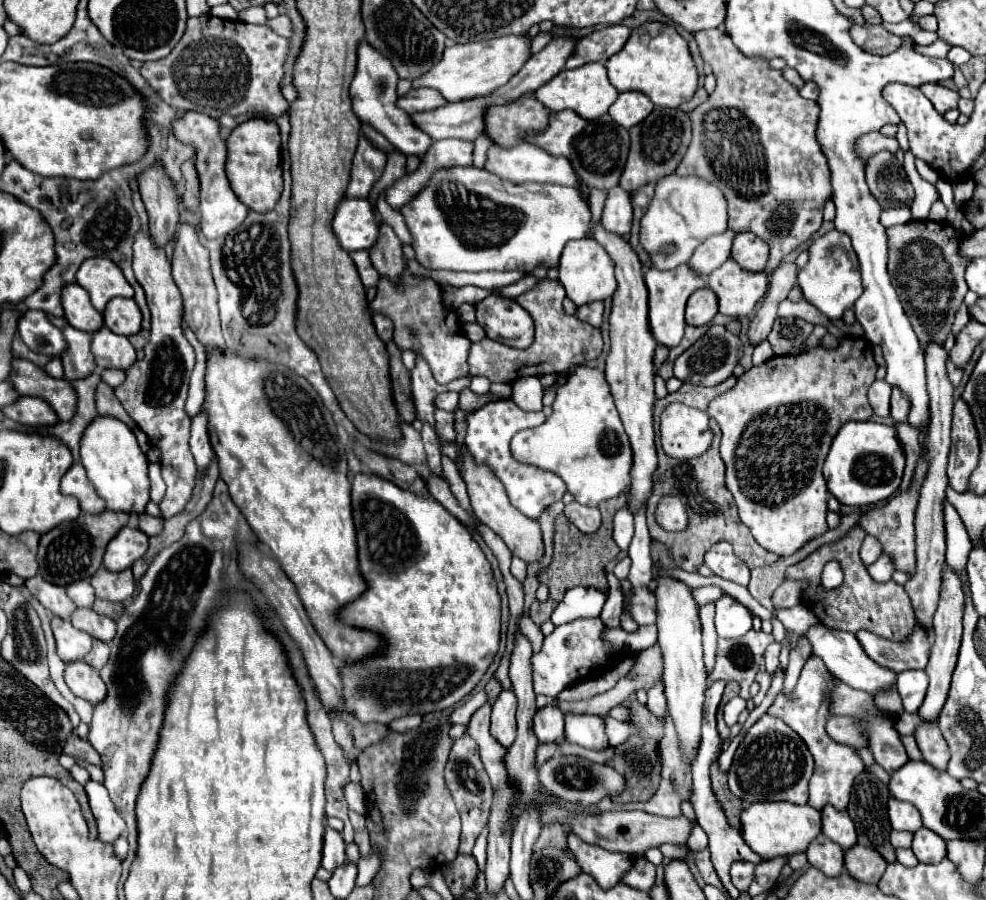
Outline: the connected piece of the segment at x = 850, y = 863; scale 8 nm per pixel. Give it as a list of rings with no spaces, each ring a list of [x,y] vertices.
[[[857,843],[845,851],[845,869],[857,881],[877,883],[885,873],[885,867],[887,861],[871,847],[863,847]]]

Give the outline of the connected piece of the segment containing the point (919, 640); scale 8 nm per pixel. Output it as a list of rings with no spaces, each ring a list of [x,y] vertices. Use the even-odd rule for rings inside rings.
[[[915,627],[907,643],[893,643],[883,637],[875,637],[875,633],[869,631],[857,631],[857,639],[873,661],[893,669],[895,673],[925,669],[929,659],[929,639],[921,627]]]

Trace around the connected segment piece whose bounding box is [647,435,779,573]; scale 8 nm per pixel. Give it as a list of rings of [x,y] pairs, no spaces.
[[[655,435],[655,445],[657,445],[657,455],[659,455],[659,467],[653,473],[653,491],[661,491],[659,497],[663,495],[663,491],[671,491],[671,495],[677,495],[689,507],[691,525],[689,525],[689,531],[681,531],[677,535],[659,529],[655,523],[655,517],[653,517],[659,497],[651,497],[647,503],[647,527],[649,527],[651,537],[655,541],[661,541],[671,551],[671,557],[679,569],[695,573],[699,569],[699,565],[703,565],[703,555],[707,553],[707,549],[711,545],[715,545],[717,541],[731,543],[735,555],[749,569],[773,565],[779,559],[775,553],[761,549],[757,543],[753,549],[753,535],[741,523],[733,495],[725,489],[725,463],[719,455],[719,441],[713,441],[713,445],[707,449],[707,453],[703,453],[701,457],[693,457],[693,459],[673,459],[673,457],[665,455],[659,445],[659,435]]]

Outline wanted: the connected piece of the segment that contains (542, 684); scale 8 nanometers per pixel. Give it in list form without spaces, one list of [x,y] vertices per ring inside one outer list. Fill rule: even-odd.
[[[581,617],[577,621],[555,627],[555,631],[549,637],[545,637],[543,649],[531,657],[535,695],[557,697],[565,687],[579,679],[585,679],[593,671],[603,671],[617,665],[619,655],[613,651],[613,645],[603,639],[603,633],[605,625],[599,617],[595,619]]]

